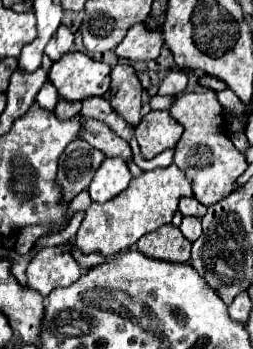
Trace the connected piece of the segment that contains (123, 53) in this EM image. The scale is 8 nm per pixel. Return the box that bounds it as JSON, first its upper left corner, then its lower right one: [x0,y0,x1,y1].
[114,23,164,61]

